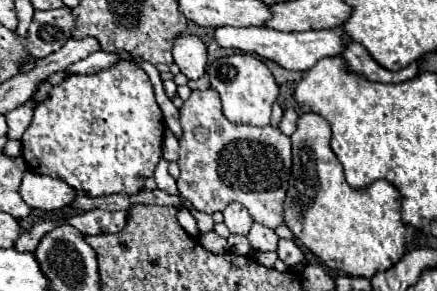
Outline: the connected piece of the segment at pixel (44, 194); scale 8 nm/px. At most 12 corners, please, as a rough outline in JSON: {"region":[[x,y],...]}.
{"region":[[27,172],[21,198],[39,210],[61,210],[75,190],[59,178]]}

